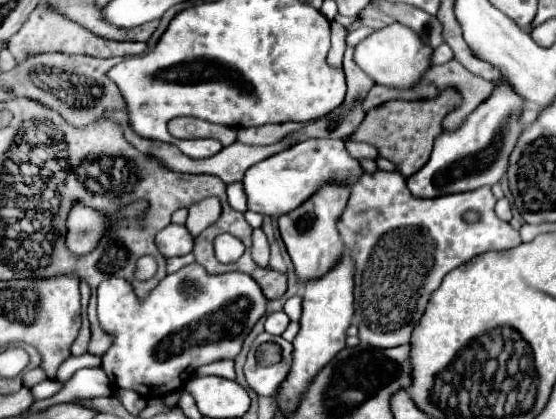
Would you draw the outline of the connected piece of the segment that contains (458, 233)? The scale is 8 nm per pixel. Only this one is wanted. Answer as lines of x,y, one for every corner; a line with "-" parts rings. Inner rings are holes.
383,169
363,173
351,185
351,197
337,221
337,229
345,247
351,249
351,257
355,261
355,323
359,325
361,341
373,347
397,347
409,343
413,325
421,319
429,295
441,285
443,277
451,269
467,263
475,255
513,249
521,243
519,231
495,215
495,201
497,199
493,197
491,187
479,187
437,199
415,199
411,197
401,173
-
467,211
477,211
479,221
467,223
463,219

